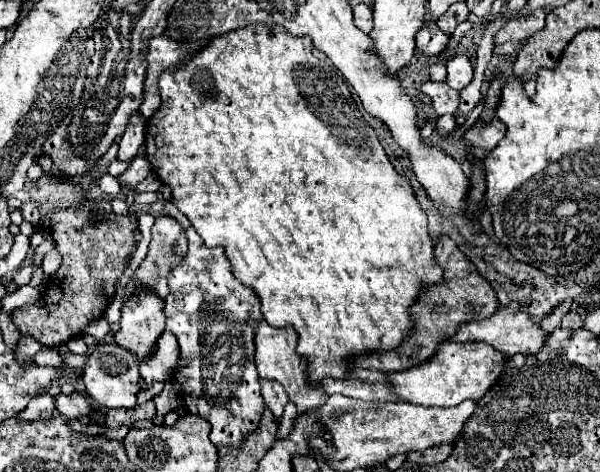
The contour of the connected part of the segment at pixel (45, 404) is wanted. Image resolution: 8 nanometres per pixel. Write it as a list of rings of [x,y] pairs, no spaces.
[[[39,395],[39,397],[31,399],[27,409],[21,411],[17,419],[35,421],[35,419],[47,419],[51,415],[53,415],[53,399],[51,399],[51,395]]]

